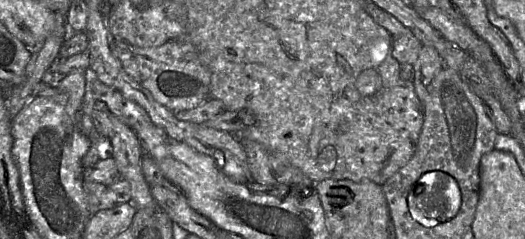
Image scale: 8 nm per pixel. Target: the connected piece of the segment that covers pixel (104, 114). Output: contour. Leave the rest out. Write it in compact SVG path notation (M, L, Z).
M83 97L81 112L82 114L90 116L96 131L110 142L112 149L111 153L117 163L118 170L121 176L130 182L133 197L131 201L133 204L138 207L143 207L156 202L152 195L151 187L142 172L141 158L143 150L139 143L136 131L113 115L102 101L98 100L92 104L84 104Z

